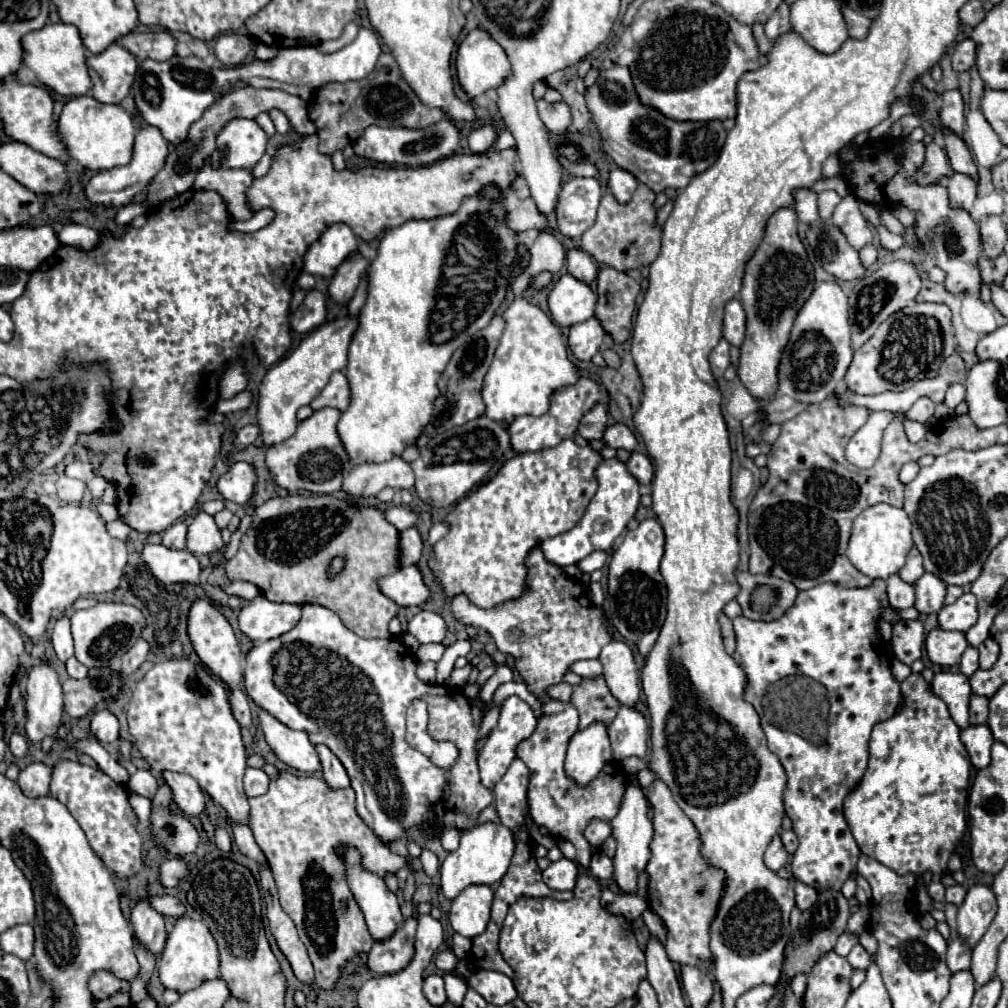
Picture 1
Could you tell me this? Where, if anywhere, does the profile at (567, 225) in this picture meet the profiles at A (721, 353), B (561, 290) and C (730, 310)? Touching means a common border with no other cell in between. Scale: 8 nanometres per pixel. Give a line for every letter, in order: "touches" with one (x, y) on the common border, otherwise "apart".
A: apart
B: apart
C: apart

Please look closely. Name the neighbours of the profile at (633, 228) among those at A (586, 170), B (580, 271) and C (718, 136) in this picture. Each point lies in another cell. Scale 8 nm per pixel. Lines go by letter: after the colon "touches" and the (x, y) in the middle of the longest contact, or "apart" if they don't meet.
A: apart
B: touches (588, 253)
C: touches (648, 187)

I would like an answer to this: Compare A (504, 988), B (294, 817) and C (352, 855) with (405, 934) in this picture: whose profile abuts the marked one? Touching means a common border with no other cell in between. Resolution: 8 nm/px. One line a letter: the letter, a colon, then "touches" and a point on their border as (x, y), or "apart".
A: apart
B: touches (370, 948)
C: touches (391, 933)

